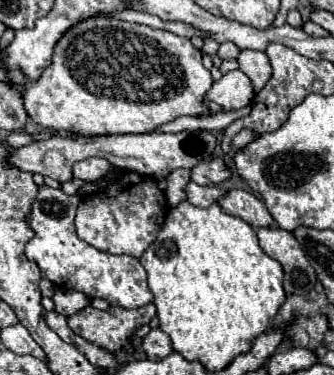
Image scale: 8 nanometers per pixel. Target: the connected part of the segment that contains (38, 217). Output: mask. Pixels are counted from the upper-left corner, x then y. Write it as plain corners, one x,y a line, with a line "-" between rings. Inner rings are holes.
42,185
28,213
28,225
34,231
34,239
26,245
28,261
40,267
42,279
52,281
60,289
74,289
88,297
102,297
110,305
136,309
152,301
152,293
146,283
146,271
136,257
110,255
94,249
86,241
76,237
74,215
80,203
78,195
66,195
62,189

